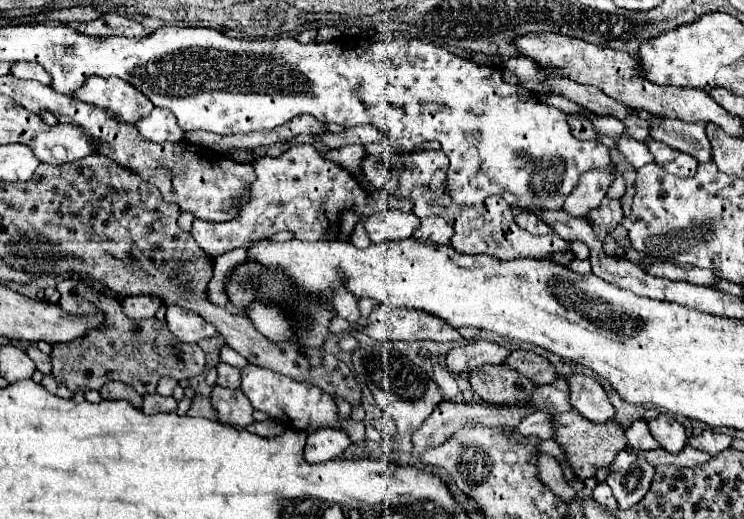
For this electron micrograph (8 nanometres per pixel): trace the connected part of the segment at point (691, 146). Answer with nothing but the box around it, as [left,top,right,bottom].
[646,114,712,164]

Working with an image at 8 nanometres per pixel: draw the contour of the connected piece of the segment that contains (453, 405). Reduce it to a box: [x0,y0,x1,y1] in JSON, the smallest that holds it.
[412,400,532,458]

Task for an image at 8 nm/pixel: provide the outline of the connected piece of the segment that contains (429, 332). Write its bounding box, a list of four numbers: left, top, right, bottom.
[364,306,464,342]

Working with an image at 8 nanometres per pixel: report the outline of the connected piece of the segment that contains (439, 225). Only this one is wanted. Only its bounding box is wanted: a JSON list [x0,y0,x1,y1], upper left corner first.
[412,216,454,244]

